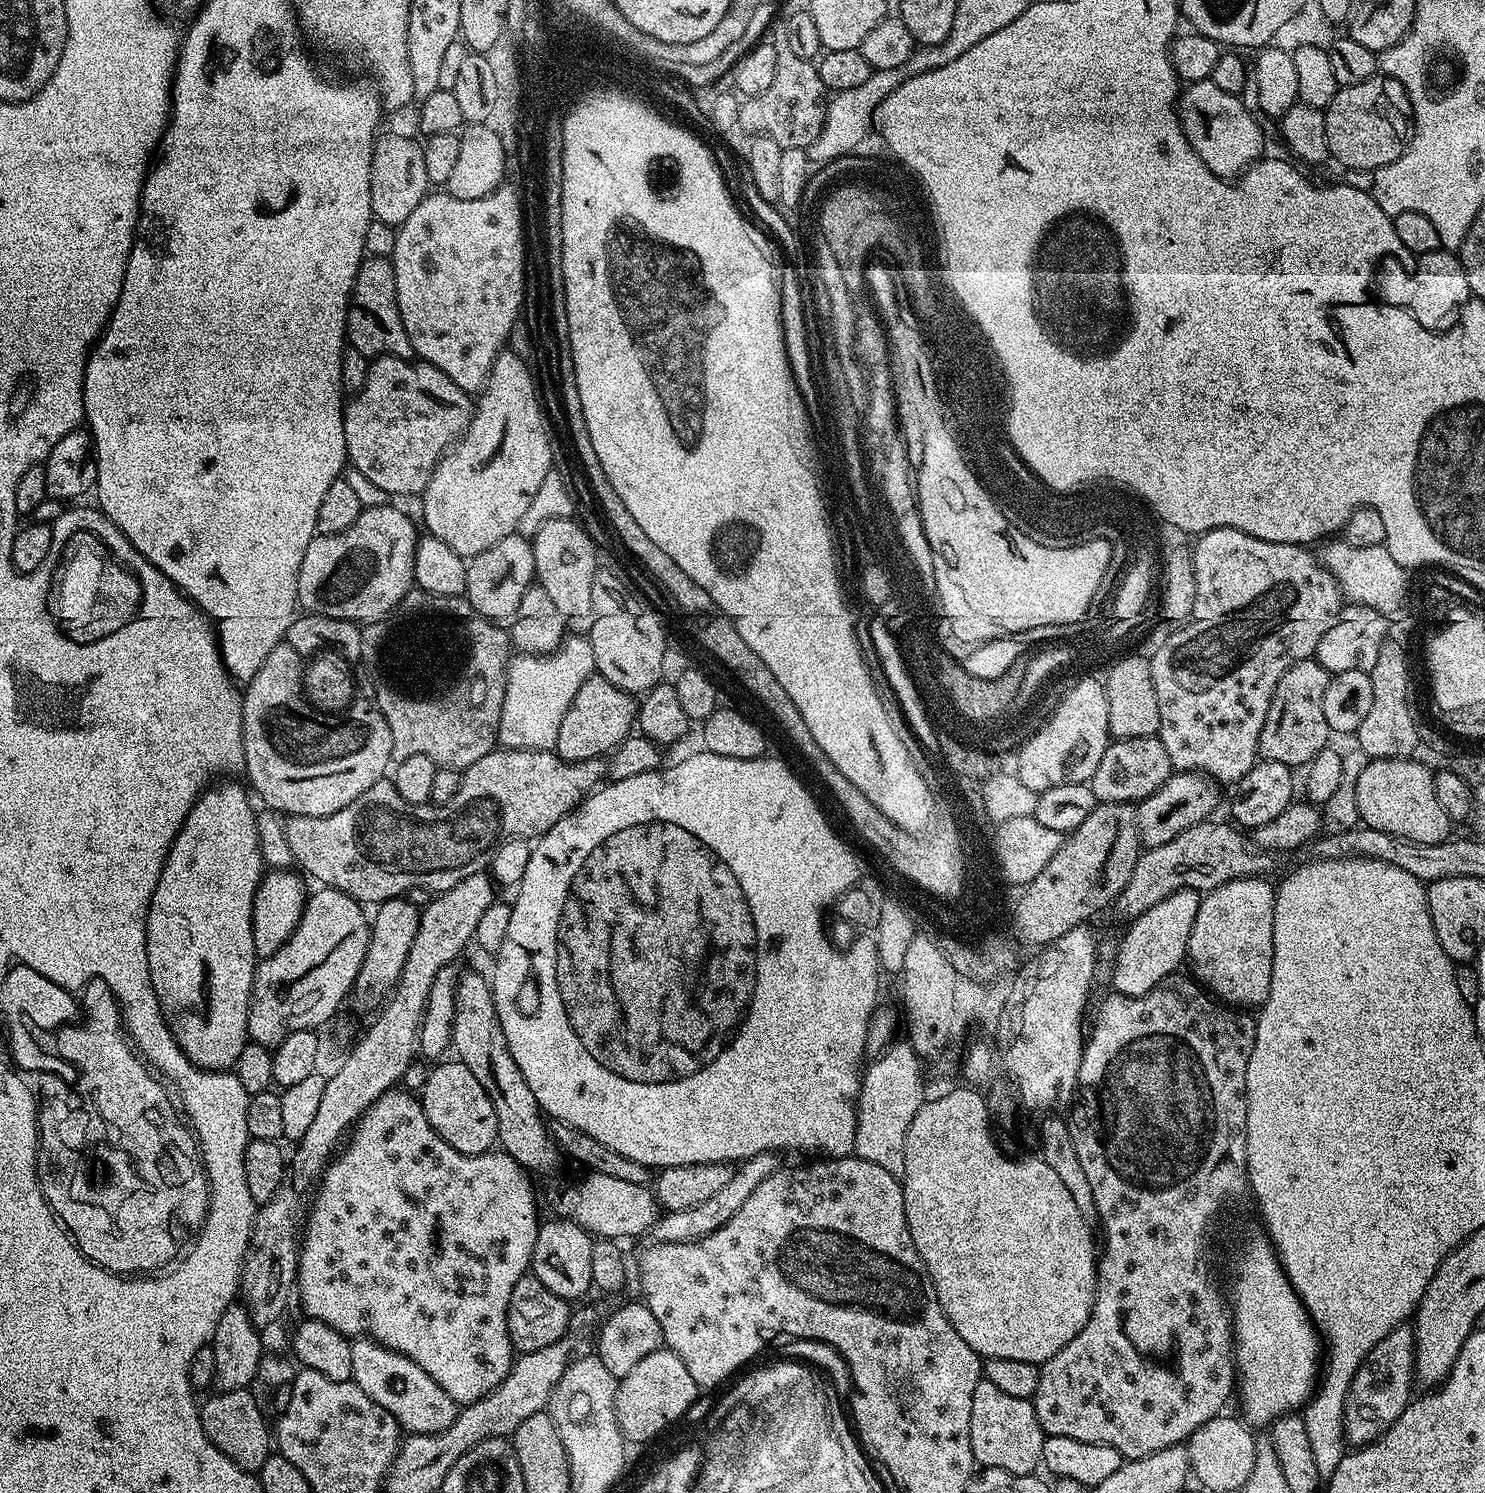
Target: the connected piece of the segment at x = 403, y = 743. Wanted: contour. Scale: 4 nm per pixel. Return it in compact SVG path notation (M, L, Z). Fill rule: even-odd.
M413 590L400 599L399 604L388 615L376 620L373 624L365 624L360 629L362 634L362 661L363 671L368 672L369 678L374 684L374 704L380 713L386 718L386 726L390 726L390 738L392 739L392 760L399 762L411 758L413 754L426 754L426 758L433 760L437 768L454 768L463 770L474 766L478 758L486 758L497 747L500 735L500 719L502 718L502 706L506 698L506 682L508 681L508 665L510 663L510 636L501 625L480 616L470 606L470 602L464 596L435 596L429 592Z

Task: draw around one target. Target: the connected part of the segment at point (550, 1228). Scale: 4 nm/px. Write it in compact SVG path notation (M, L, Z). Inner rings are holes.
M555 1218L545 1219L538 1230L538 1238L534 1242L531 1275L546 1286L546 1290L554 1290L562 1299L576 1302L579 1296L584 1296L592 1288L590 1269L592 1261L592 1245L594 1237L573 1220Z

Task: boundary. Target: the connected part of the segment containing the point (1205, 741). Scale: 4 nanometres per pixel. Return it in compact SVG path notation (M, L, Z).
M1215 528L1195 537L1196 545L1190 548L1196 597L1194 610L1188 619L1179 625L1173 640L1168 640L1156 653L1151 653L1150 663L1154 678L1154 694L1158 694L1158 733L1162 746L1166 746L1166 754L1170 754L1170 762L1176 772L1202 772L1221 786L1235 785L1249 770L1256 765L1258 759L1258 742L1262 734L1262 722L1266 722L1266 710L1270 710L1270 698L1274 694L1274 686L1278 686L1278 678L1290 670L1298 662L1315 657L1318 642L1334 622L1338 622L1342 607L1342 593L1338 582L1331 576L1319 559L1311 556L1307 547L1299 544L1283 544L1282 542L1266 542L1262 538L1254 538L1250 534L1242 534L1242 530L1233 528Z

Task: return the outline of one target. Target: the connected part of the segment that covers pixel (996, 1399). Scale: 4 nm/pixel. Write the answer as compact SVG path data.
M983 1378L974 1386L974 1402L970 1405L970 1446L981 1469L997 1468L1010 1474L1031 1476L1041 1467L1044 1438L1031 1400L1014 1398Z

